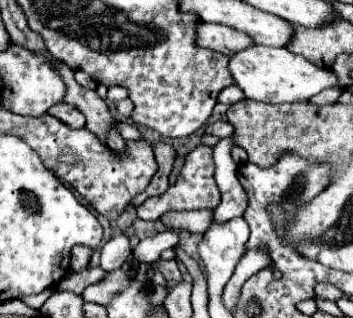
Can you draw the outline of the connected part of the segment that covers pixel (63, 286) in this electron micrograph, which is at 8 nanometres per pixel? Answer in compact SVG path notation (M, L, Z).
M94 266L94 268L86 268L78 274L72 274L68 278L64 278L62 282L58 282L58 290L68 290L68 292L76 292L76 294L82 294L86 286L102 280L106 276L106 272L100 268L100 266Z

